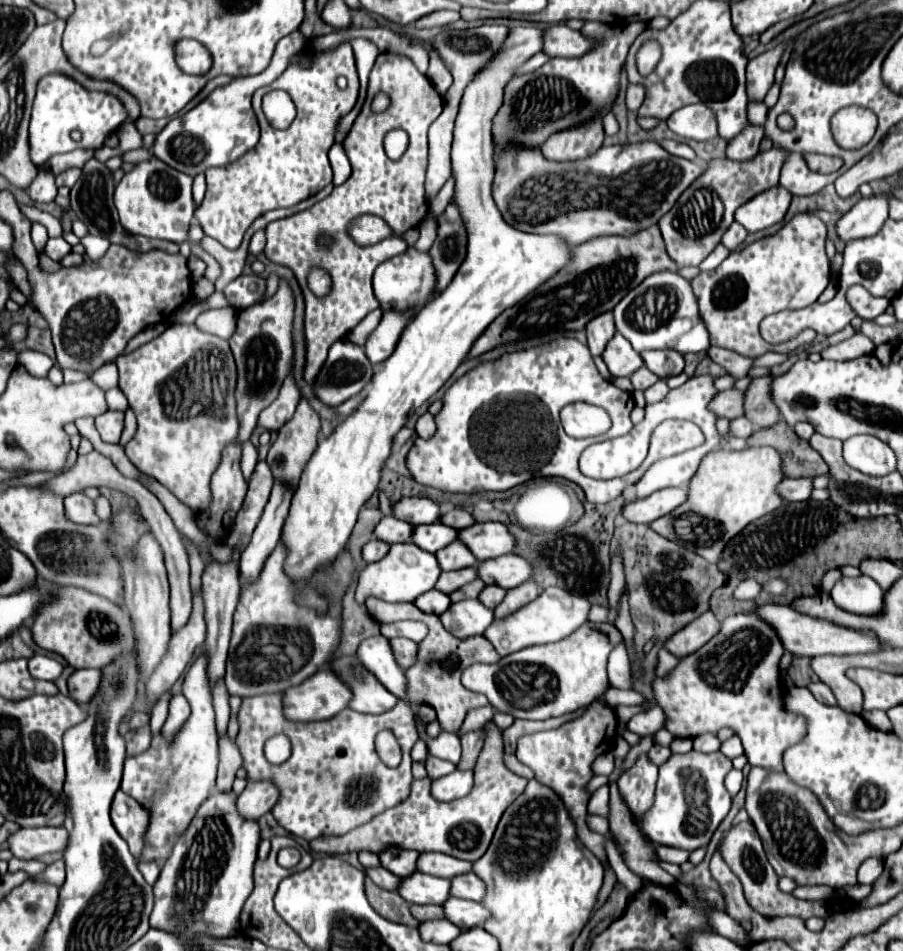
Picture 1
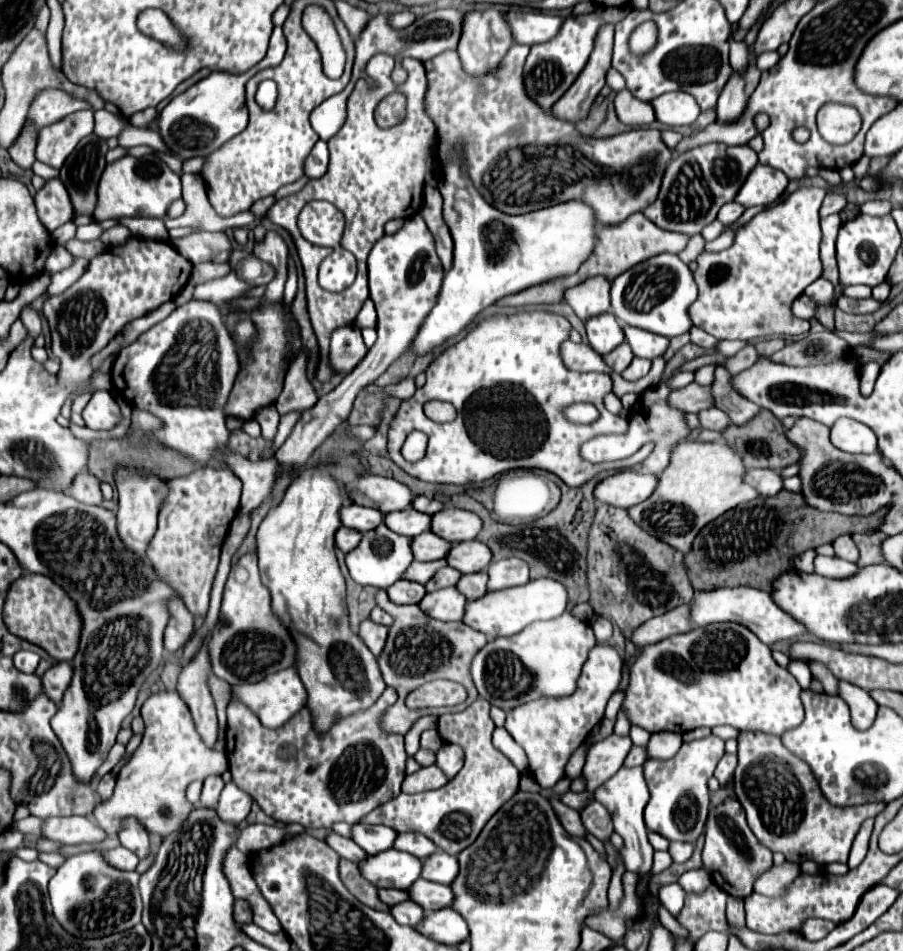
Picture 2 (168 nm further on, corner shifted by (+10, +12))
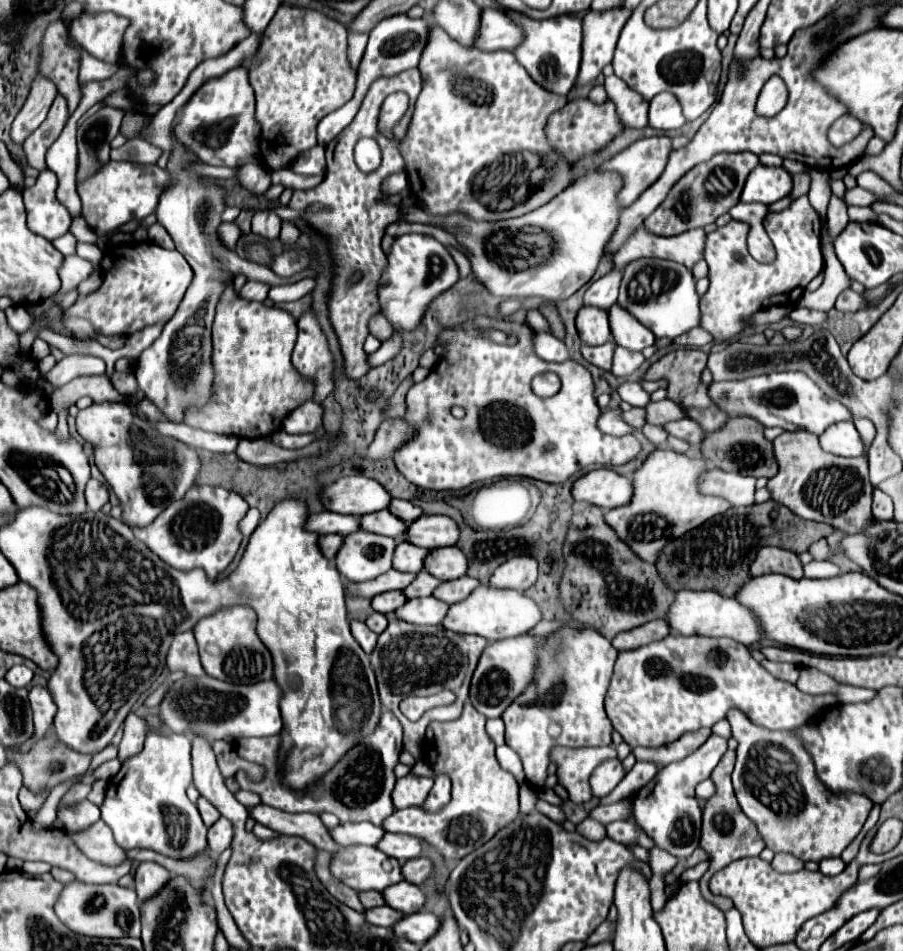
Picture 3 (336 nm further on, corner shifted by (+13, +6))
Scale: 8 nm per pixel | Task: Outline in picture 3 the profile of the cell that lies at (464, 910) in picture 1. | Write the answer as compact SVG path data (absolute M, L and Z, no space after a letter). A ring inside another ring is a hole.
M405 880L387 888L387 892L383 892L383 898L385 898L387 906L391 906L393 910L397 910L405 916L413 914L413 912L419 912L425 904L425 896L419 890L419 886L415 886L411 882L405 882Z

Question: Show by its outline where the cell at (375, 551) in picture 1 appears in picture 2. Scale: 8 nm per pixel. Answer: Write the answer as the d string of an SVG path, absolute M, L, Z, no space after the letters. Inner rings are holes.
M340 528L338 532L336 532L336 546L344 552L344 554L348 554L350 550L354 550L356 546L358 546L358 542L362 540L362 532L358 532L358 530L350 530L350 528Z

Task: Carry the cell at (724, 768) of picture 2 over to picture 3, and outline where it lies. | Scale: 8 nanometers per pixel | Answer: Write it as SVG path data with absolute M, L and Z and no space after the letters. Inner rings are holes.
M727 750L721 758L721 762L715 766L711 780L715 784L715 794L707 800L705 808L703 808L703 828L701 828L701 848L709 854L711 858L711 866L705 872L705 876L699 880L701 882L701 894L705 900L709 900L711 904L715 904L719 910L727 912L731 908L731 900L723 898L723 896L715 896L709 890L709 880L715 872L719 872L721 868L729 866L731 862L745 858L745 856L759 856L761 850L765 848L763 838L759 838L759 832L755 828L755 822L751 822L743 810L737 804L733 786L731 786L731 772L733 772L733 764L735 764L735 752Z

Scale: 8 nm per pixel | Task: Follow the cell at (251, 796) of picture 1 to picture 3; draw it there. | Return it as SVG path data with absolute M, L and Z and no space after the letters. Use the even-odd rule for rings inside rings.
M219 818L207 834L209 840L209 848L213 852L213 856L219 856L223 850L227 850L231 846L231 838L233 838L233 828L231 822L227 818Z

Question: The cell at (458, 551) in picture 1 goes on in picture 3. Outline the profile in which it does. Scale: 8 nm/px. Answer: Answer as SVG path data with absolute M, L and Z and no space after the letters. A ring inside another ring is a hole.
M399 542L395 548L393 568L399 572L421 572L427 552L427 548L419 548L409 542Z

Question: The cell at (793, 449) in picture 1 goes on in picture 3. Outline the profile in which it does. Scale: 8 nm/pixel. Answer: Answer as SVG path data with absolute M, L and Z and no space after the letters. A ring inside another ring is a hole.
M747 416L729 418L723 428L705 436L701 442L701 452L717 468L721 468L725 472L739 472L743 476L753 476L753 478L773 478L777 474L777 462L773 458L773 446L763 436L763 426L757 424L757 420L751 420Z

